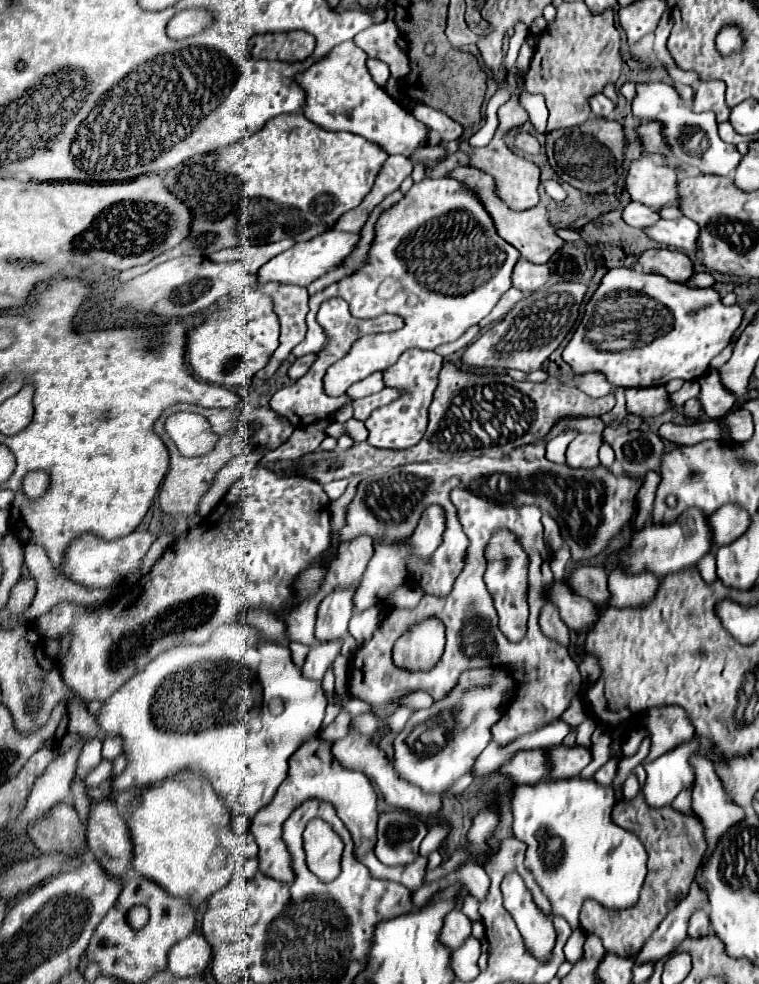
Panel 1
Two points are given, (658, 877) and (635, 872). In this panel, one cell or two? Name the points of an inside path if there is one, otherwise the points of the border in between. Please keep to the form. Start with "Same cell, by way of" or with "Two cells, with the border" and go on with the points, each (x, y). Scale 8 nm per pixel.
Two cells, with the border (620, 909), (631, 908), (631, 906), (634, 906), (639, 901), (640, 895), (642, 895), (643, 884), (648, 874), (647, 851), (641, 840), (633, 833)

